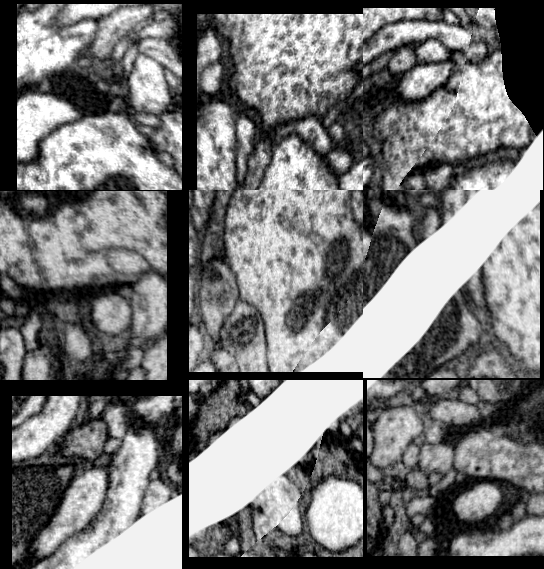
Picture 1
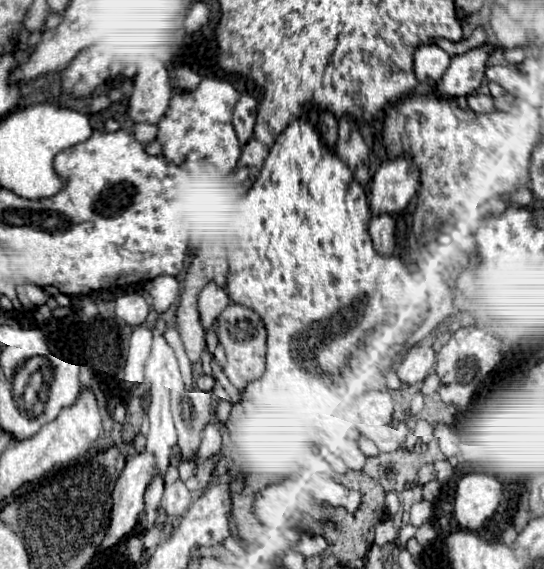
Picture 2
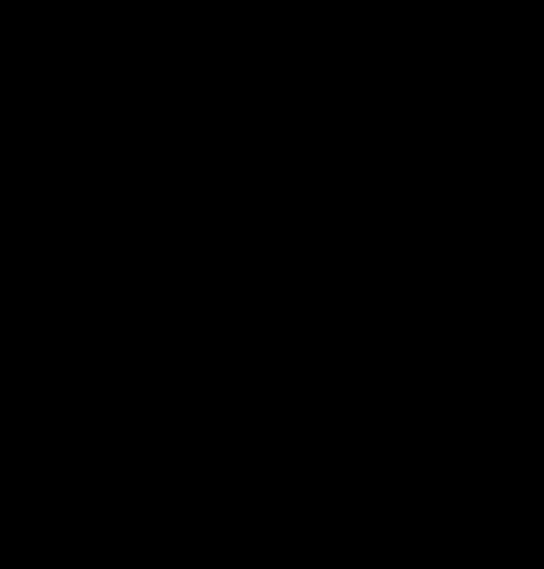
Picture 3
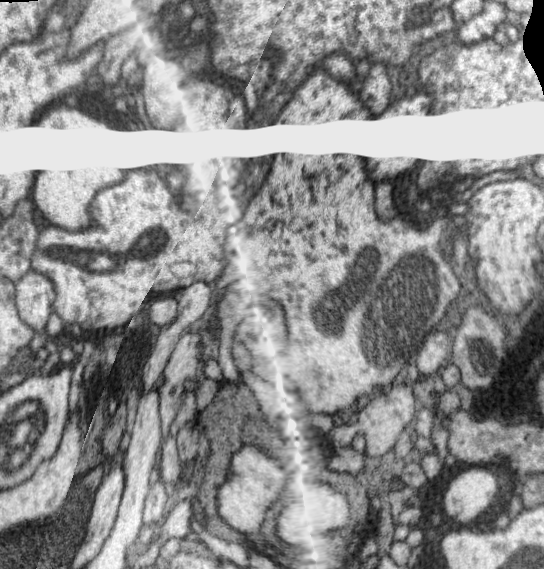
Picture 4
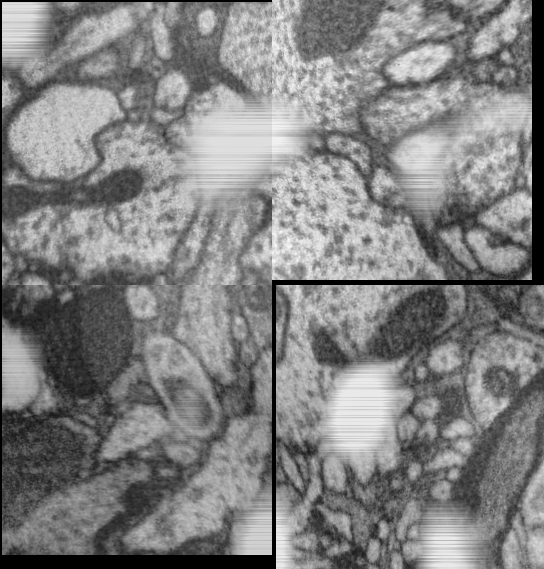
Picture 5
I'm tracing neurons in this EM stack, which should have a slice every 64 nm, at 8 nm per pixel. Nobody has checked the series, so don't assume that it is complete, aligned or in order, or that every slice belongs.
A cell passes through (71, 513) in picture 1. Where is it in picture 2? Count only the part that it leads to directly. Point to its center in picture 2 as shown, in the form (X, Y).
(129, 495)

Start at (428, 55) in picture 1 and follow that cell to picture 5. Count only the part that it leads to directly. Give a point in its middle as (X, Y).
(416, 67)

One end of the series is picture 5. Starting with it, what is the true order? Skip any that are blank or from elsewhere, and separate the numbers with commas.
5, 2, 4, 1

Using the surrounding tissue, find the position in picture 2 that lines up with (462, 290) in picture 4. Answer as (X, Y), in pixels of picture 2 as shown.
(454, 310)

